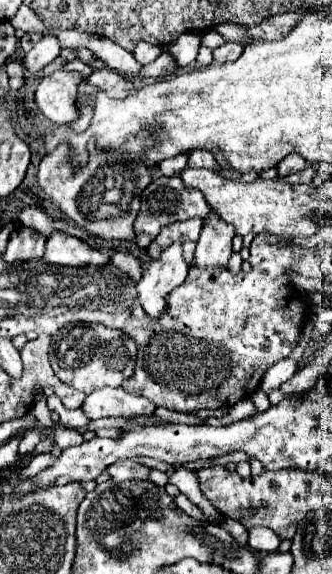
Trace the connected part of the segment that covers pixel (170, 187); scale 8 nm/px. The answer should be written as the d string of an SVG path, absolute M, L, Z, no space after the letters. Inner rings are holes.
M158 177L154 179L142 193L142 209L138 213L138 219L134 223L134 231L136 231L136 245L138 247L148 247L160 233L160 229L164 229L166 225L174 223L174 221L186 221L192 217L200 217L206 219L210 213L210 205L206 203L204 195L198 189L190 189L184 185L184 181L180 177Z

